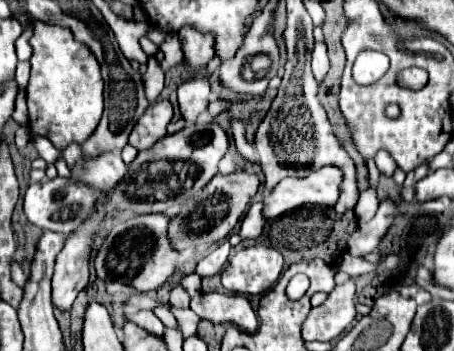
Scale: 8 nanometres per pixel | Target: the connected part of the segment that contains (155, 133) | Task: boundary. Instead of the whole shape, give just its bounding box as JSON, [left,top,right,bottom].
[129,99,173,151]

